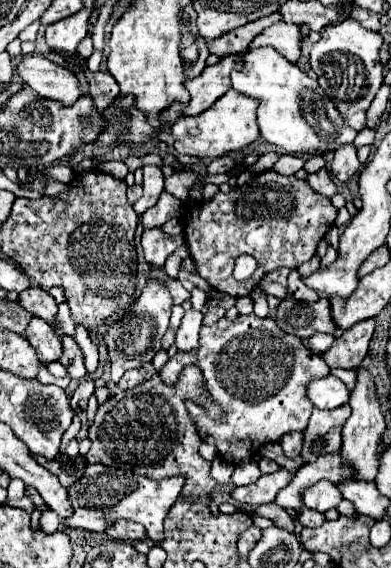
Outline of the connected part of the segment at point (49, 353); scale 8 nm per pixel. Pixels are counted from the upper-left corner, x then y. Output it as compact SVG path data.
M32 318L24 334L42 362L58 362L58 358L62 356L62 340L54 332L54 328L46 324L46 320Z

